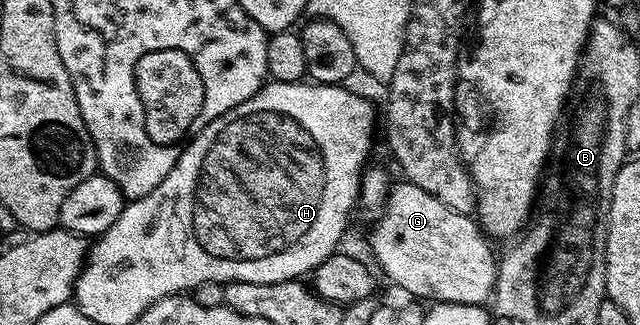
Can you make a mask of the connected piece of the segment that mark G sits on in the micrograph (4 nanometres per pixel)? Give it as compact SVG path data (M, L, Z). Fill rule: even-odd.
M402 180L400 184L394 184L390 188L389 198L380 210L381 218L373 229L373 253L377 256L378 265L376 268L381 268L403 292L410 293L413 296L410 298L420 299L425 303L484 306L494 296L497 283L498 258L495 256L495 249L493 253L489 246L490 238L470 214L455 212L410 181Z

